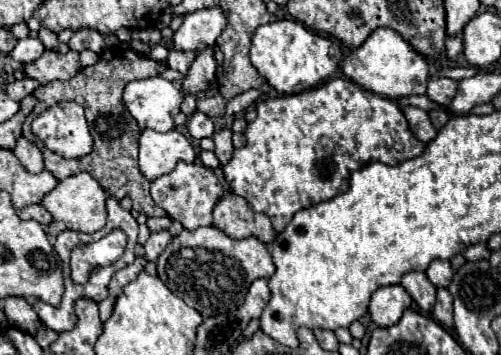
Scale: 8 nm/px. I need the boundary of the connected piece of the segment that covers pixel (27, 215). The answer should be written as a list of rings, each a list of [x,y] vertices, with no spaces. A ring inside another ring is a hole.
[[[40,203],[28,205],[28,207],[20,209],[20,211],[18,211],[18,217],[24,219],[24,221],[34,219],[34,221],[38,221],[38,223],[42,223],[42,225],[50,225],[50,223],[52,223],[52,215],[50,215]]]

